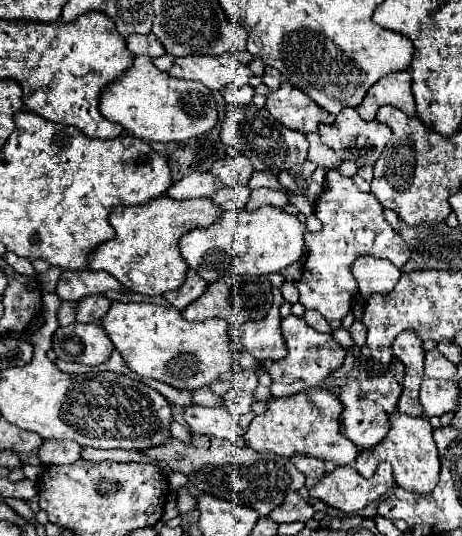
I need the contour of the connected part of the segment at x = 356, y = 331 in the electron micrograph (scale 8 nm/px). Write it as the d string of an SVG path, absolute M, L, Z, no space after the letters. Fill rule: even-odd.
M359 320L353 322L353 326L349 328L349 334L351 334L351 338L353 338L357 348L361 348L365 344L365 326Z

